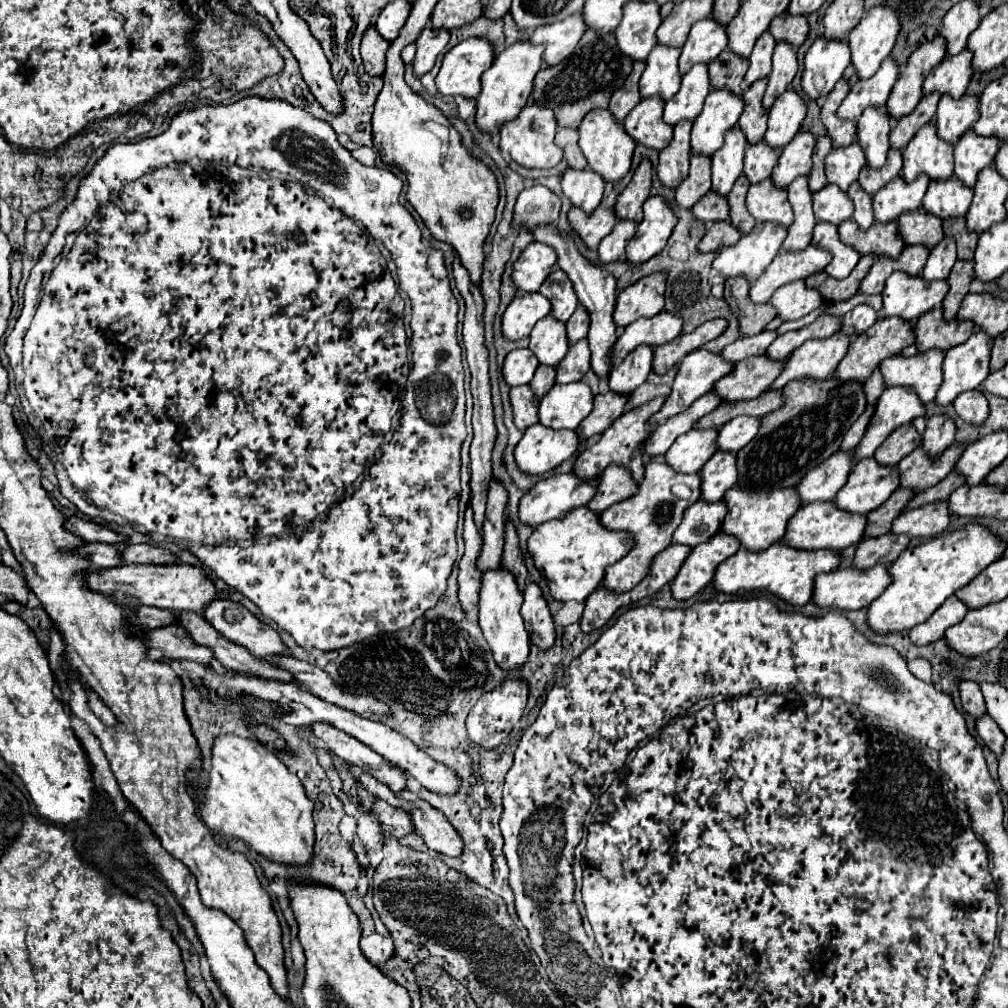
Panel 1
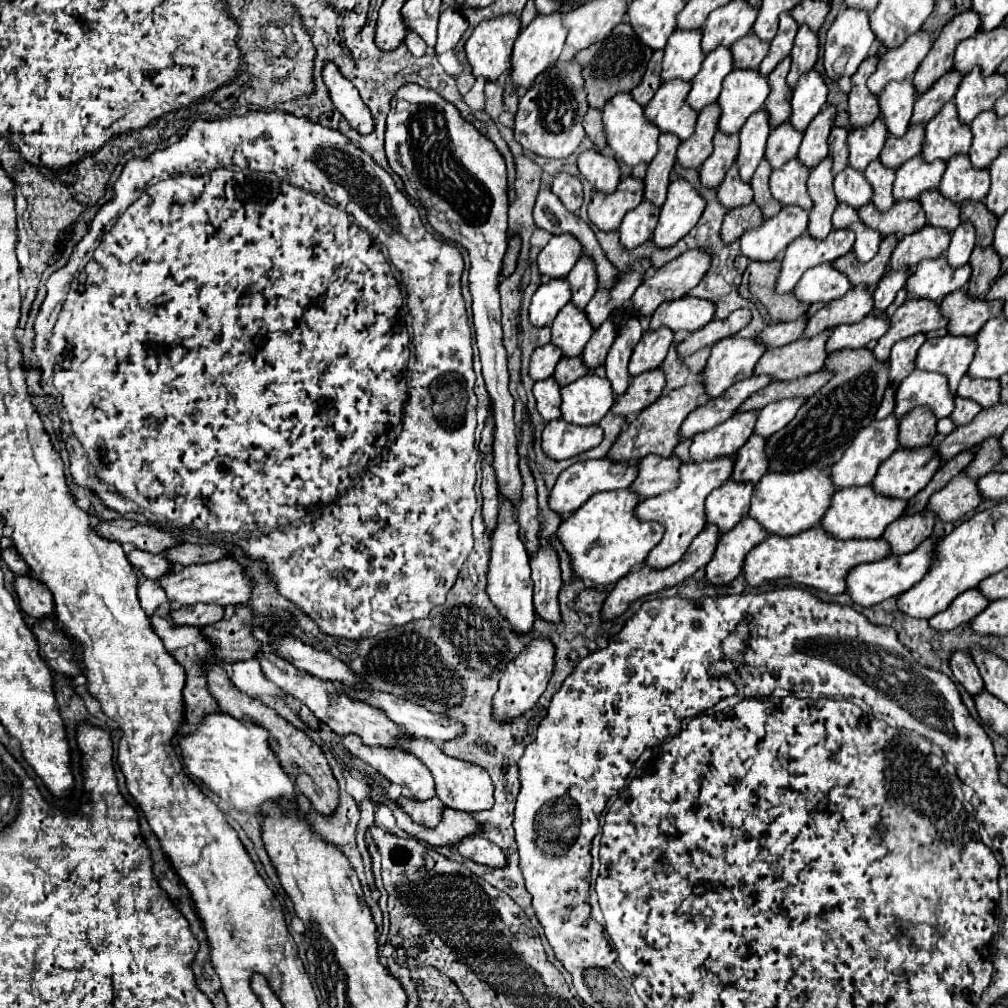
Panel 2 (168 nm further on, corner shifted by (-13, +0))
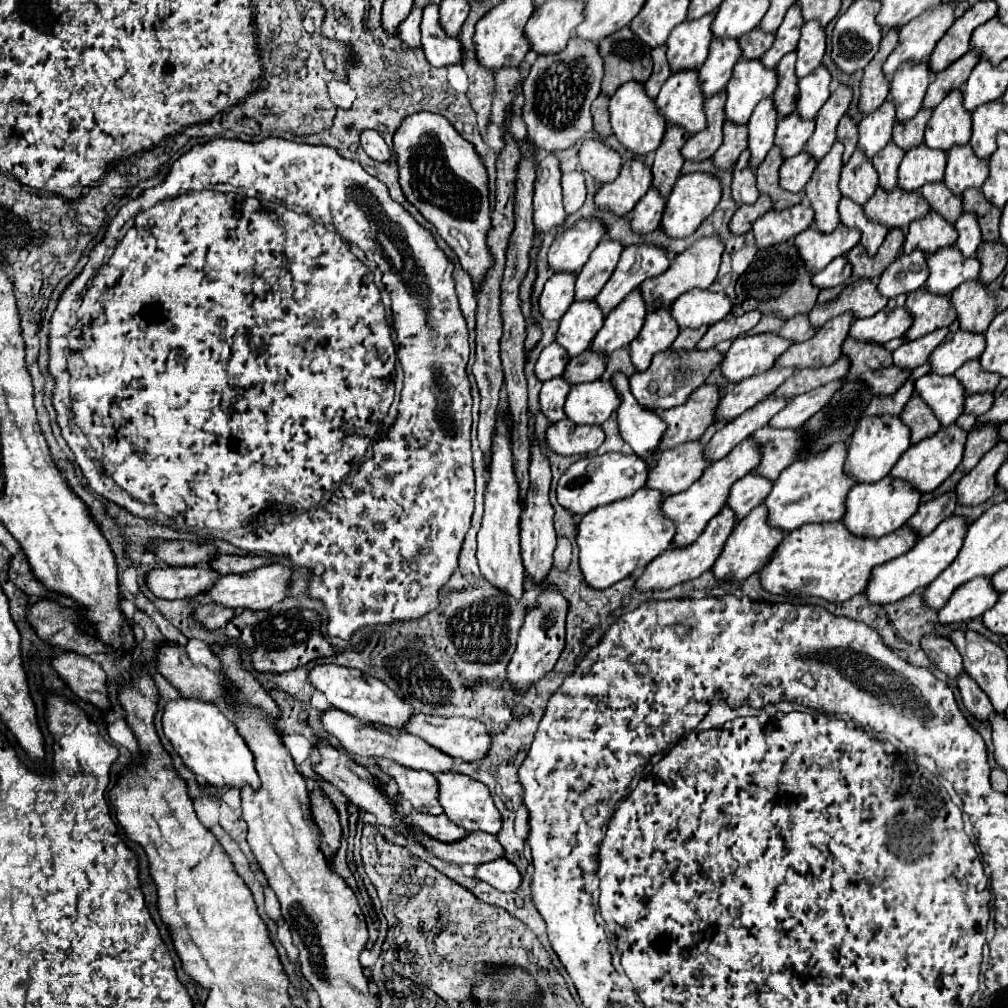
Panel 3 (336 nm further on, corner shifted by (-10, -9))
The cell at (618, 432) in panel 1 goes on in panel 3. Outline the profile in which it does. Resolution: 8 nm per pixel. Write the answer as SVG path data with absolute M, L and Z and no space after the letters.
M704 384L688 398L686 404L660 412L668 430L658 450L662 452L688 440L700 440L706 428L716 422L716 406L720 398L720 388L716 384Z

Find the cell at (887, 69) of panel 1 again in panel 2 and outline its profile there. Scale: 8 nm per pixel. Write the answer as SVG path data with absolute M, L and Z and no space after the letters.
M917 31L901 47L885 53L877 65L877 71L869 77L867 87L873 95L879 95L889 81L911 79L931 47L927 31Z

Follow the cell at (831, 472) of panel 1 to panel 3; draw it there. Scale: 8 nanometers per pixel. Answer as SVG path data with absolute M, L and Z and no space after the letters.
M864 416L864 420L858 422L858 428L854 430L854 436L850 440L846 472L854 476L858 482L882 480L884 476L890 474L894 464L908 448L910 448L910 428L902 424L898 416Z

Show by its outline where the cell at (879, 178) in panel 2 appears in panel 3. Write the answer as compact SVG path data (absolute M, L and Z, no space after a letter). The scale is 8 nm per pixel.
M890 142L886 148L882 148L882 152L878 152L872 158L874 168L878 170L882 188L890 190L890 188L896 186L896 182L898 182L898 166L900 166L902 158L904 158L904 152L894 142Z

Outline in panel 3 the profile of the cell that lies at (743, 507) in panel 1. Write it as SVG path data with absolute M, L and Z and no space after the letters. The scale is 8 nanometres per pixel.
M834 444L834 448L826 448L822 456L798 460L790 468L786 468L774 482L774 488L768 494L768 498L764 500L768 506L768 524L784 532L792 532L802 524L840 520L846 514L846 496L850 488L856 484L856 480L844 472L846 456L848 446Z

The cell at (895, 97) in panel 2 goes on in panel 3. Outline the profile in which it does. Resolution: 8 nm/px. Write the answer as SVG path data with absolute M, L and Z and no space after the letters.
M922 60L922 64L902 64L902 68L894 72L890 82L890 98L896 102L896 118L900 122L910 120L922 108L930 80L932 72L928 68L928 60Z

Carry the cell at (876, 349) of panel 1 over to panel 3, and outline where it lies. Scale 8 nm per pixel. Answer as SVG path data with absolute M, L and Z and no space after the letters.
M918 288L908 294L906 300L908 312L914 316L912 328L906 332L908 340L916 340L934 332L936 328L950 326L956 320L956 312L950 304L950 296L934 296L926 288Z

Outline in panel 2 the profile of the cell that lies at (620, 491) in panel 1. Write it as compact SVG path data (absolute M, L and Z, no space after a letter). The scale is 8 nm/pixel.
M647 455L639 461L639 475L631 483L631 491L641 499L655 497L677 487L677 469L681 461L677 457L661 459L657 455Z

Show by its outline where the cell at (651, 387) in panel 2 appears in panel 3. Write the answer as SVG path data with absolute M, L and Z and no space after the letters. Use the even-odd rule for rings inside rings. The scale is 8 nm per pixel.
M708 348L708 350L682 350L682 352L674 352L674 350L666 350L666 352L658 352L652 358L652 364L648 370L644 372L636 372L634 376L630 376L630 390L634 394L634 398L638 400L640 406L646 406L650 410L668 410L674 406L684 404L690 394L700 388L706 378L710 376L710 372L720 366L720 362L724 360L724 354L718 352L716 348ZM650 384L656 384L656 392L650 390Z

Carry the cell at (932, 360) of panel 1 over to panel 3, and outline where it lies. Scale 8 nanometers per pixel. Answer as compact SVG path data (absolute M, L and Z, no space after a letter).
M950 332L942 344L932 352L930 364L932 372L946 376L954 374L956 368L960 368L964 362L978 358L982 354L982 348L986 348L986 342L982 340L982 334L974 332Z

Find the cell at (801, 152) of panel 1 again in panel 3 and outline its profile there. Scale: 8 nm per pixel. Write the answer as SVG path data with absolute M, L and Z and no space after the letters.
M840 84L838 90L826 100L822 110L816 116L816 130L806 144L806 152L810 152L816 160L822 160L836 140L836 126L840 118L846 114L852 102L852 88Z

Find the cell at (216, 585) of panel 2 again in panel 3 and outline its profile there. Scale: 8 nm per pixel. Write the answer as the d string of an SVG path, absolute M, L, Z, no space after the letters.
M270 564L270 566L256 568L246 574L226 574L214 584L214 588L208 592L208 596L212 596L212 600L216 604L226 606L226 608L234 608L238 612L242 612L242 610L270 610L274 604L280 604L288 596L290 576L292 576L292 570L282 564Z

